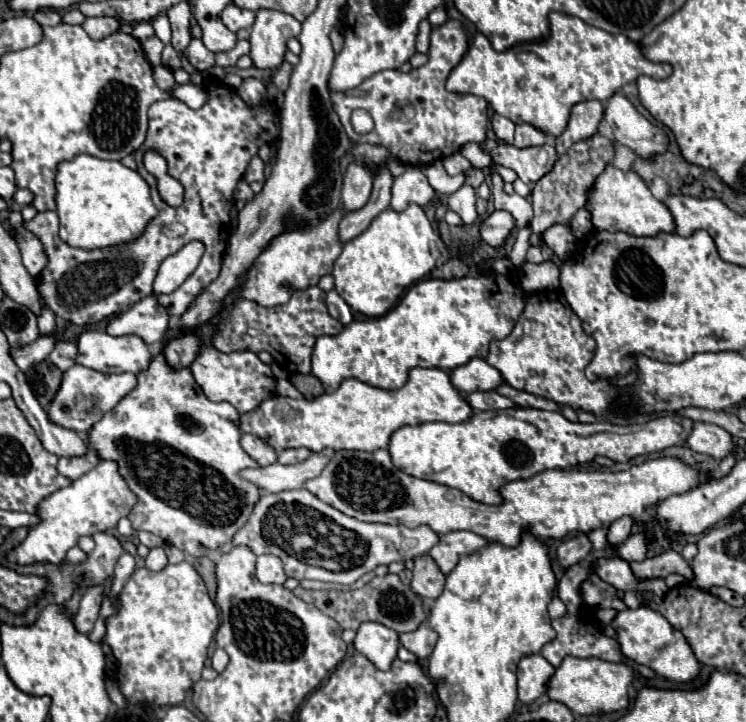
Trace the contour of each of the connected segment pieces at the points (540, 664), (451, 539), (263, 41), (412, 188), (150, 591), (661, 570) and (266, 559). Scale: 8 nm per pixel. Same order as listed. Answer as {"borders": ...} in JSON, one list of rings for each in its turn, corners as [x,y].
{"borders":[[[[526,655],[518,663],[518,699],[526,705],[538,701],[546,691],[546,681],[554,667],[540,655]]],[[[450,531],[446,535],[440,535],[440,541],[436,547],[430,549],[430,557],[436,561],[440,571],[448,575],[456,565],[458,559],[466,553],[474,553],[480,547],[484,547],[488,541],[472,531]]],[[[260,9],[252,25],[250,57],[260,69],[280,67],[286,53],[286,41],[300,35],[300,23],[282,11]]],[[[406,167],[404,175],[394,179],[392,187],[392,209],[404,211],[408,203],[418,203],[420,207],[428,205],[436,191],[430,187],[428,177],[422,171],[412,171],[412,167]]],[[[182,561],[178,565],[166,565],[162,571],[136,569],[126,581],[120,593],[120,607],[106,619],[106,643],[118,661],[118,687],[128,703],[148,705],[176,705],[182,703],[186,693],[196,681],[206,661],[206,649],[218,629],[218,611],[206,593],[204,581],[196,569]]],[[[664,551],[660,555],[644,559],[642,563],[630,563],[630,567],[632,567],[634,575],[642,577],[642,579],[668,577],[670,573],[678,573],[678,575],[684,575],[686,579],[692,579],[690,565],[676,551]]],[[[260,555],[256,561],[256,577],[260,583],[284,583],[288,577],[276,555]]]]}

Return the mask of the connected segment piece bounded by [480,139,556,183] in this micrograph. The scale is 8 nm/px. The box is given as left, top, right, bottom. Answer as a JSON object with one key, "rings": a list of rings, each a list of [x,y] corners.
{"rings":[[[484,139],[480,147],[484,153],[492,157],[494,163],[512,169],[524,183],[536,183],[552,169],[556,161],[556,151],[548,143],[540,147],[518,149],[518,147],[498,143],[494,139]]]}

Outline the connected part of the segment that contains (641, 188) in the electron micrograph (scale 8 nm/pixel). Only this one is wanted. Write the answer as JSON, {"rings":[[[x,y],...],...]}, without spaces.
{"rings":[[[608,165],[598,177],[596,183],[592,183],[592,195],[588,195],[588,207],[592,215],[592,223],[596,229],[602,231],[624,231],[638,237],[656,235],[658,231],[672,233],[674,231],[674,219],[670,211],[664,207],[662,201],[656,201],[652,193],[648,191],[646,183],[634,173],[634,171],[620,171],[614,165]]]}

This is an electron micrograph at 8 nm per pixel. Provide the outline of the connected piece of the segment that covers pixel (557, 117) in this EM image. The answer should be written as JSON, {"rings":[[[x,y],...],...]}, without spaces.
{"rings":[[[550,13],[550,35],[544,37],[542,41],[532,41],[532,43],[520,43],[514,45],[506,51],[494,51],[490,41],[484,39],[482,33],[474,33],[470,39],[470,47],[462,61],[450,71],[450,77],[446,81],[446,89],[454,93],[472,93],[478,97],[484,97],[488,105],[508,117],[514,123],[530,123],[538,129],[542,129],[548,135],[560,135],[566,129],[570,109],[572,105],[586,101],[586,99],[598,99],[606,101],[612,93],[620,91],[622,85],[636,81],[638,75],[650,75],[654,79],[666,79],[672,73],[672,67],[668,63],[652,63],[648,61],[640,47],[630,41],[626,35],[618,33],[612,35],[604,29],[598,29],[594,25],[584,23],[578,17],[572,17],[568,13]]]}

